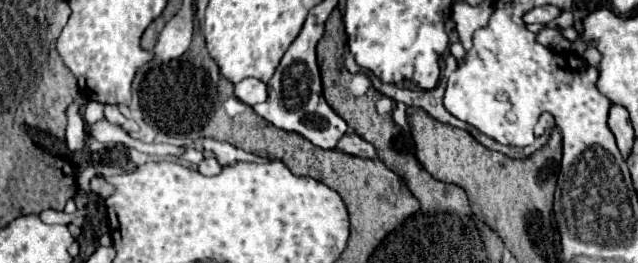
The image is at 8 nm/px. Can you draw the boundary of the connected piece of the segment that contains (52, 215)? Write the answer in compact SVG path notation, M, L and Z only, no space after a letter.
M47 209L39 215L39 219L47 225L53 225L53 223L61 223L61 225L69 225L71 223L71 215L65 215L65 213L59 213L59 211L53 211L53 209Z

